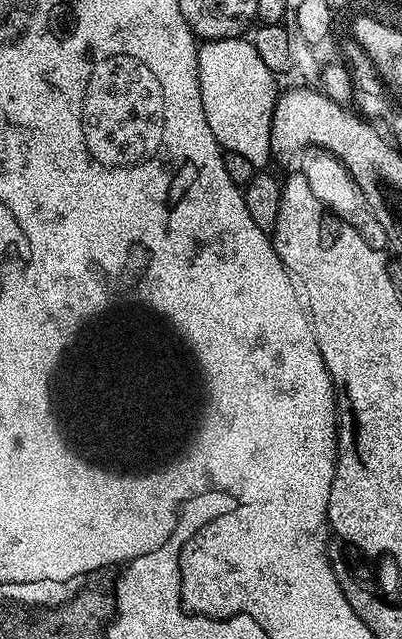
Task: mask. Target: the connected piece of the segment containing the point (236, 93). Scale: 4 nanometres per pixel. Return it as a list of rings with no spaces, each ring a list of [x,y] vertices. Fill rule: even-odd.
[[[246,38],[213,39],[199,47],[199,88],[201,105],[205,109],[205,121],[213,129],[220,147],[226,151],[241,153],[252,168],[263,169],[267,158],[272,158],[271,126],[275,112],[276,72],[261,61],[254,42]]]

